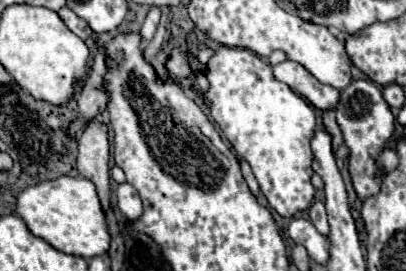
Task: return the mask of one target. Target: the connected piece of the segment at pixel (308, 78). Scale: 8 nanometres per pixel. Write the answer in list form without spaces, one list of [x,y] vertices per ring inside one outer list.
[[[283,61],[279,65],[273,65],[273,75],[287,83],[295,93],[299,93],[301,97],[305,97],[313,107],[327,111],[327,109],[335,109],[341,91],[333,89],[331,85],[325,85],[321,81],[317,81],[303,65],[295,63],[295,61]]]

